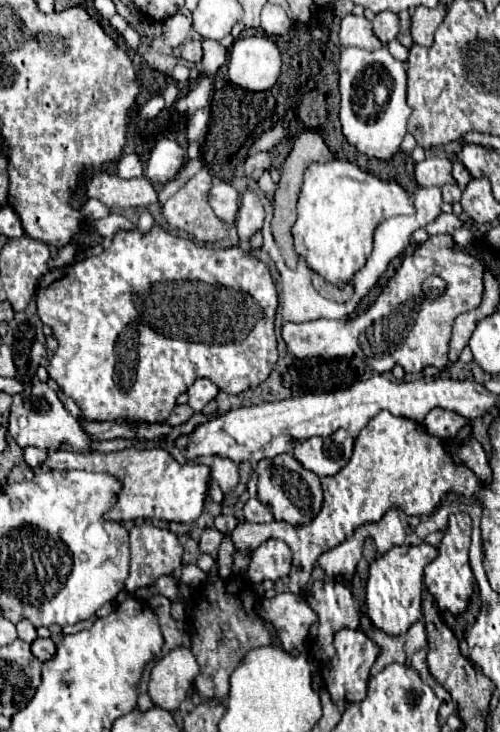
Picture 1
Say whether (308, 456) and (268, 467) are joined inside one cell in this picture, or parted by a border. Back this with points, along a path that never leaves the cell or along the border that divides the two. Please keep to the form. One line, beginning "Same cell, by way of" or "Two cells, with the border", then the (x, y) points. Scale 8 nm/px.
Two cells, with the border (292, 455), (293, 458), (295, 458), (295, 460), (298, 460), (301, 463), (301, 466), (304, 466), (307, 470), (314, 472), (318, 477), (321, 478)

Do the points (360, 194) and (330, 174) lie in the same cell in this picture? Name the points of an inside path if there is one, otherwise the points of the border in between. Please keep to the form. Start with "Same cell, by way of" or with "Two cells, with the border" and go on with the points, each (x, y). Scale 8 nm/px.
Same cell, by way of (341, 192)

